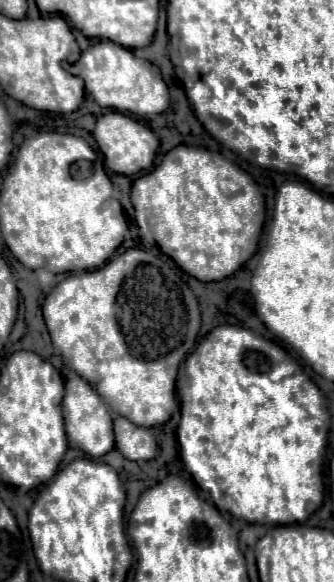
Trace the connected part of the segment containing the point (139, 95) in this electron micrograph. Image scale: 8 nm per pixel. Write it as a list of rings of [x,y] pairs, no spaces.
[[[100,40],[84,50],[80,60],[72,66],[72,74],[84,80],[86,92],[102,108],[114,108],[118,112],[128,112],[144,118],[150,114],[160,114],[170,106],[168,86],[162,80],[160,68],[144,58],[136,58],[128,48],[122,48],[110,40]]]

